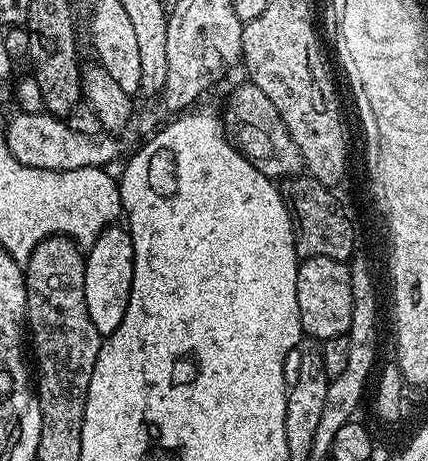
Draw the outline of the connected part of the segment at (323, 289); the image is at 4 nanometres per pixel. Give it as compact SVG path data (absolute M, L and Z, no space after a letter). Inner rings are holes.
M329 256L302 259L297 272L297 308L306 337L324 340L346 335L353 320L351 266Z

